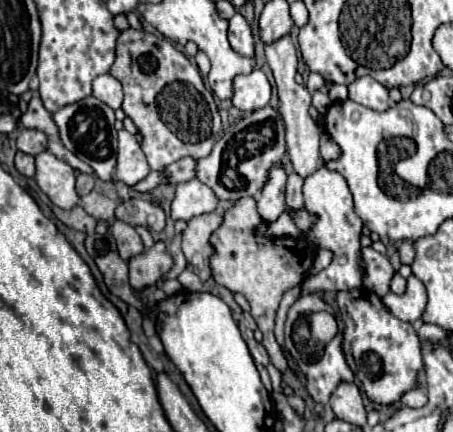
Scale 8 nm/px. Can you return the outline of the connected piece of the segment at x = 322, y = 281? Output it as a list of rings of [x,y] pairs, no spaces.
[[[324,164],[310,174],[304,180],[304,206],[308,212],[318,216],[318,222],[312,226],[310,232],[304,234],[308,242],[312,242],[316,248],[328,248],[334,252],[334,258],[328,268],[318,272],[316,276],[308,276],[306,282],[302,282],[302,294],[308,292],[330,292],[330,290],[350,290],[362,286],[362,258],[360,258],[360,234],[362,234],[362,220],[354,212],[352,194],[348,190],[346,180],[342,174],[328,170]]]

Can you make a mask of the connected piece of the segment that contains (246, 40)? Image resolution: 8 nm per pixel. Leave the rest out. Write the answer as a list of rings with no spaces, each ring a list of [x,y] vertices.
[[[238,12],[228,22],[230,22],[228,40],[230,40],[232,50],[242,54],[242,56],[246,56],[246,58],[252,58],[254,56],[254,38],[252,38],[250,24]]]

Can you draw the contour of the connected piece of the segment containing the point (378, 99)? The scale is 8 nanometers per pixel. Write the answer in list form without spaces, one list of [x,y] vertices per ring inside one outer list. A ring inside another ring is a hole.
[[[362,76],[358,80],[354,80],[350,86],[350,100],[372,108],[376,112],[384,112],[390,108],[390,98],[388,98],[388,90],[374,78],[370,76]]]

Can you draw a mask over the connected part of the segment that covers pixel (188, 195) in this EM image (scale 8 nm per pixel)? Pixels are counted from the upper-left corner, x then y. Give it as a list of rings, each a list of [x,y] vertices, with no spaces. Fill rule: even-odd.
[[[190,180],[176,186],[174,200],[170,204],[170,218],[172,220],[190,220],[194,216],[214,212],[218,204],[216,194],[202,184],[200,180]]]

